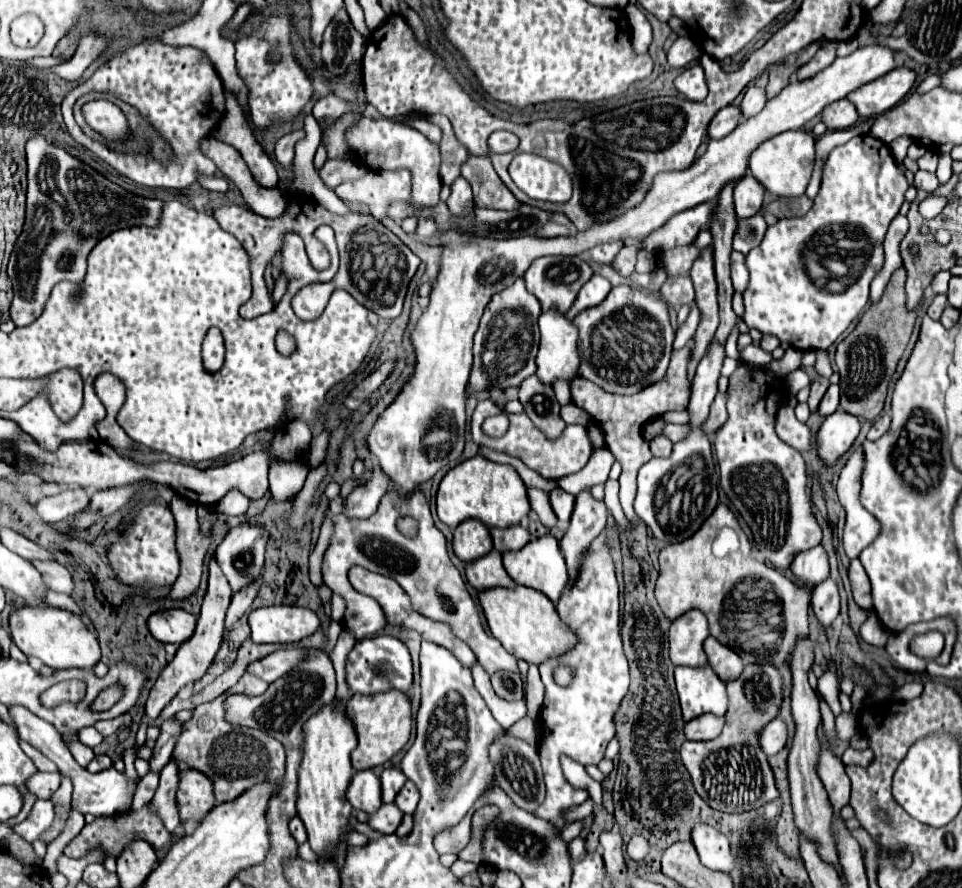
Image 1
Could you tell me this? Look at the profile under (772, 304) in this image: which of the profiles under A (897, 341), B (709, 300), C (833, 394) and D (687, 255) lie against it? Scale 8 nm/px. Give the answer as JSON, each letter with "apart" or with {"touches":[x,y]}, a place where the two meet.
{"A":{"touches":[864,310]},"B":"apart","C":"apart","D":"apart"}

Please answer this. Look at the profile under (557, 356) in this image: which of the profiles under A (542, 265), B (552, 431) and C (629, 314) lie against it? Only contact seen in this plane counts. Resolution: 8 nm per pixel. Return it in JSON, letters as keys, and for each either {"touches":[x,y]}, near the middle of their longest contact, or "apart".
{"A":{"touches":[556,308]},"B":{"touches":[542,380]},"C":{"touches":[577,346]}}

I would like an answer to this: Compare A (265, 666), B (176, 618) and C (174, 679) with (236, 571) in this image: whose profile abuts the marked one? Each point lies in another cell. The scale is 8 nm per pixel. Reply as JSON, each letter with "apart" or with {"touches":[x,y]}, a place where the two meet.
{"A":"apart","B":"apart","C":{"touches":[223,574]}}

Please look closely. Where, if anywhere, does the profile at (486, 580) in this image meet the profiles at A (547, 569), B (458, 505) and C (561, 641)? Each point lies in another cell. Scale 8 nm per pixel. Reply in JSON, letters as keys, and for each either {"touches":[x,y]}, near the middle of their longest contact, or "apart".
{"A":{"touches":[506,571]},"B":"apart","C":{"touches":[498,587]}}

